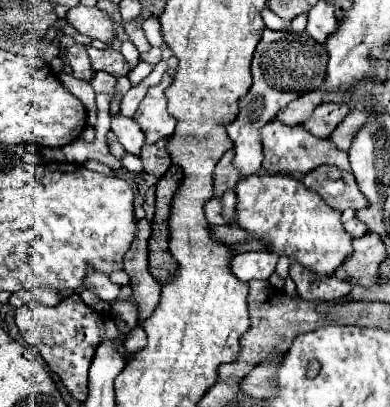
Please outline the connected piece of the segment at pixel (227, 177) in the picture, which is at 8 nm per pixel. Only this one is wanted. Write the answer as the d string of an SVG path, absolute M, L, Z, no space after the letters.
M228 150L220 162L216 164L216 170L214 170L214 196L220 198L224 188L234 188L240 174L236 174L236 170L232 170L232 154L234 150Z

